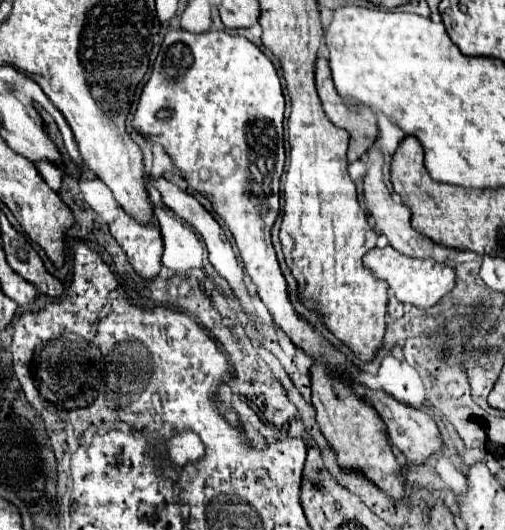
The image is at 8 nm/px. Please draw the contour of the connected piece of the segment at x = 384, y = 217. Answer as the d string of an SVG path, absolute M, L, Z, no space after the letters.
M372 146L372 150L368 150L368 156L370 156L370 160L368 160L368 172L364 176L364 198L366 198L366 206L368 206L370 216L374 216L376 226L388 238L390 246L396 248L398 252L410 256L410 258L420 258L420 260L432 258L432 260L436 260L440 264L444 264L452 256L456 256L458 250L448 250L448 248L444 248L440 244L434 244L432 240L428 240L424 234L416 232L410 226L410 208L406 204L394 200L392 194L388 192L388 188L382 182L382 158L380 158L380 150L376 150L376 146Z

